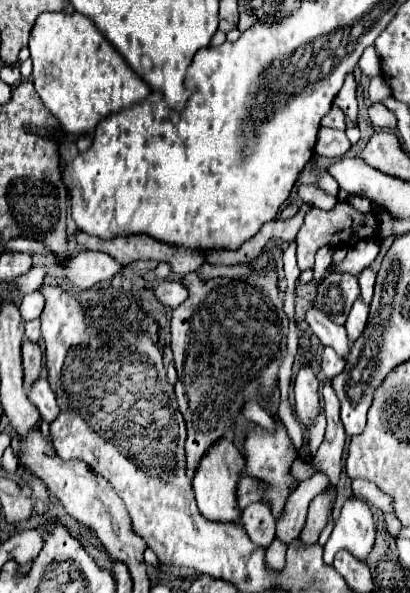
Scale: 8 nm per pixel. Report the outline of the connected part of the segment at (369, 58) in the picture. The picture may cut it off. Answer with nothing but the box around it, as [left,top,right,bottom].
[358,45,380,77]

